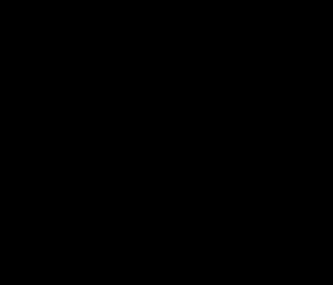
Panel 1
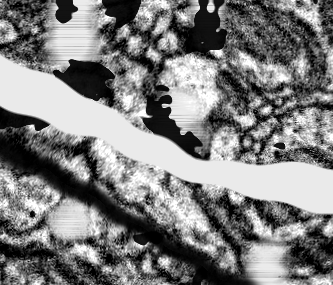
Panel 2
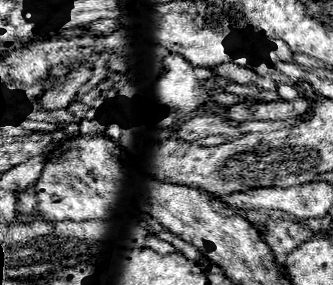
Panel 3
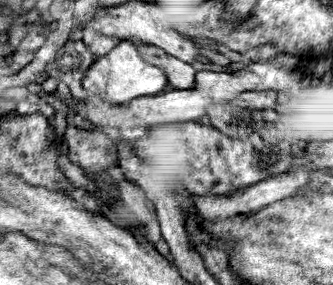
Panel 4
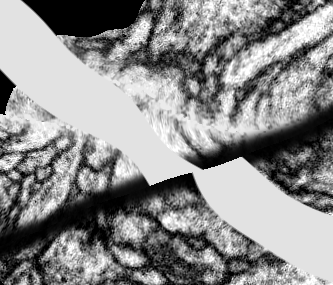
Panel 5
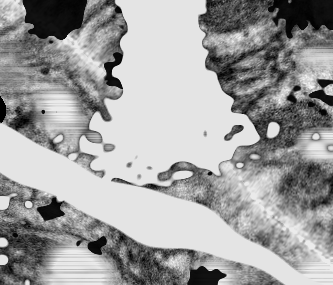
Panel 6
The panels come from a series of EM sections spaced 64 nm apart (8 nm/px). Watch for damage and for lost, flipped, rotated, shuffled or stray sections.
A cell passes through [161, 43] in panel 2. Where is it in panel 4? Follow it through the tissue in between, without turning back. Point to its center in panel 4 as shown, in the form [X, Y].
[98, 46]

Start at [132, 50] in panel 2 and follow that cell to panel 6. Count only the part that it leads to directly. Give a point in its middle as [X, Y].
[111, 32]

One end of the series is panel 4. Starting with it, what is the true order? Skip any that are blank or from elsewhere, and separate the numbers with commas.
4, 5, 3, 6, 2

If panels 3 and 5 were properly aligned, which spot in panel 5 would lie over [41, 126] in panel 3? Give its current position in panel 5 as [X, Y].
[10, 264]

